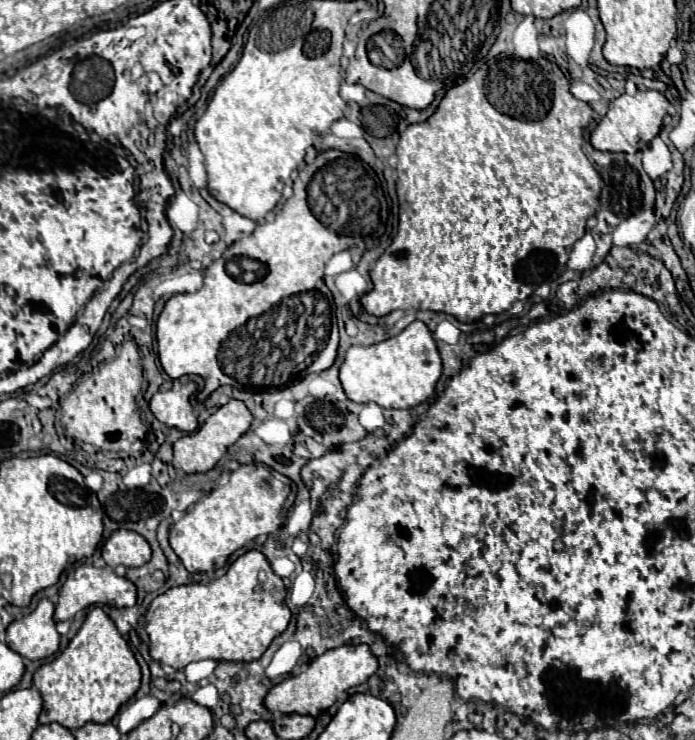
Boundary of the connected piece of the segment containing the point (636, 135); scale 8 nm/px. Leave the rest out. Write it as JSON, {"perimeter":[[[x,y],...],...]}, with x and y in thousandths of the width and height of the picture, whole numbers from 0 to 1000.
{"perimeter":[[[918,123],[915,128],[892,128],[878,139],[875,153],[860,166],[860,172],[852,177],[849,193],[863,204],[889,204],[889,207],[915,207],[929,193],[935,193],[953,172],[953,161],[958,158],[958,147],[964,145],[961,134],[950,123]]]}

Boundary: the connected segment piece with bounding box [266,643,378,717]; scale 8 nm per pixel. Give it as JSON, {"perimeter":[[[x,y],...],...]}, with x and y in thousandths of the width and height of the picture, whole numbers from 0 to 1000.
{"perimeter":[[[492,872],[486,877],[475,877],[466,885],[455,888],[443,907],[435,907],[429,912],[420,912],[409,918],[406,923],[394,926],[388,931],[388,939],[383,939],[383,955],[388,961],[406,961],[406,964],[429,964],[429,966],[449,966],[458,969],[472,955],[478,955],[489,936],[495,936],[504,928],[512,928],[518,923],[527,923],[529,915],[535,915],[544,904],[544,893],[529,872]]]}

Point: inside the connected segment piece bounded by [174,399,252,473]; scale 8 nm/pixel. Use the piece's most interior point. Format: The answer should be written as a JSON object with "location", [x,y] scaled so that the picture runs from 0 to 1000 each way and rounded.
{"location":[288,609]}

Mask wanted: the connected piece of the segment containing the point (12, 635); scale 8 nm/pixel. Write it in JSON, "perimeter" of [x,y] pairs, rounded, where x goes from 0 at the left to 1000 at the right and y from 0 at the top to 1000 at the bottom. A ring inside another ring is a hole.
{"perimeter":[[[63,807],[43,831],[17,839],[9,853],[9,872],[46,893],[75,888],[86,872],[78,839],[78,815]]]}

